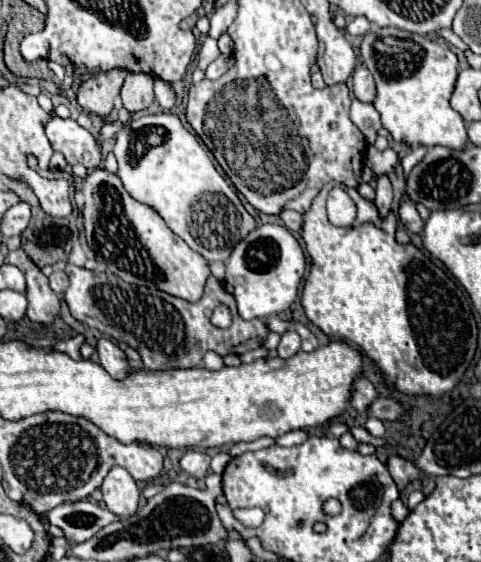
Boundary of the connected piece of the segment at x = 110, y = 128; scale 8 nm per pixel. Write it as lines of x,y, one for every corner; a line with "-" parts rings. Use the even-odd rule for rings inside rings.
105,124
102,127
100,134
97,138
97,143
98,143
99,147
100,148
102,147
102,144
105,140
116,136
121,129
122,129
121,125
119,125
119,128
118,128
118,126
113,125
113,124

